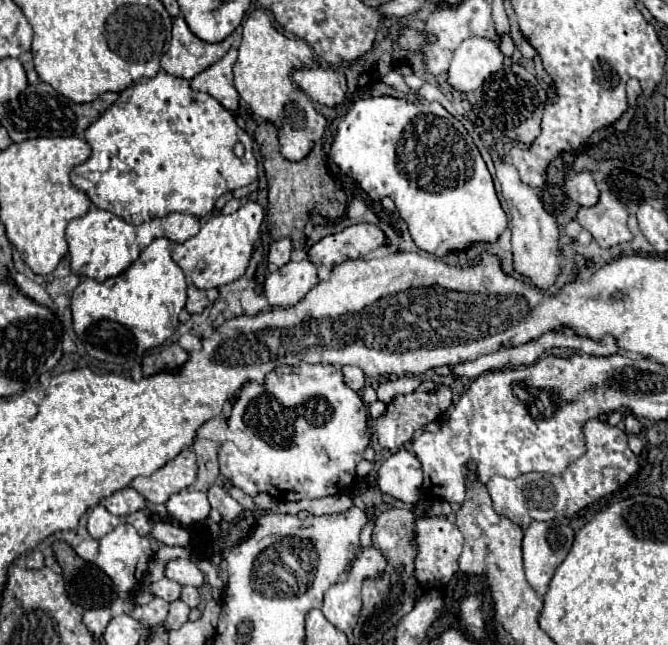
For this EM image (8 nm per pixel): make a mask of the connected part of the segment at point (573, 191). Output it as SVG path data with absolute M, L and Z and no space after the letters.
M581 172L573 178L569 178L565 182L565 192L571 200L575 200L581 206L593 206L599 200L599 190L589 172Z

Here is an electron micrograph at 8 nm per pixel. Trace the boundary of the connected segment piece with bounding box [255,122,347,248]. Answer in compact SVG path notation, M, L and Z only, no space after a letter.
M261 122L257 126L255 140L261 146L263 166L265 166L267 184L269 184L267 222L269 222L269 228L271 228L271 236L275 240L277 238L291 238L295 248L303 248L303 244L305 244L303 228L305 228L307 216L316 212L325 216L325 218L329 218L329 220L343 218L346 214L347 197L343 194L343 190L337 188L336 182L328 169L325 154L319 146L307 158L303 158L299 162L285 160L279 152L277 128L271 122Z

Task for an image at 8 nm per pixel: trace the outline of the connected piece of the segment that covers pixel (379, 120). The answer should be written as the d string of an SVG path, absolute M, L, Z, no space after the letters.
M371 96L357 100L337 126L331 158L341 172L353 178L371 198L393 198L401 218L409 226L413 242L429 254L445 256L451 250L465 250L475 242L495 242L507 228L507 216L501 210L491 174L473 144L473 138L465 126L445 110L441 118L403 98Z

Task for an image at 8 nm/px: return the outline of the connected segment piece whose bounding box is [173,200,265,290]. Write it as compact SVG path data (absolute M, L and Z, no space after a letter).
M249 200L235 214L209 216L207 222L203 222L197 236L189 238L183 244L175 244L173 260L183 268L187 282L193 282L193 286L201 290L209 290L209 288L219 288L223 284L229 284L241 278L251 260L253 244L259 238L264 217L264 209L257 202Z

